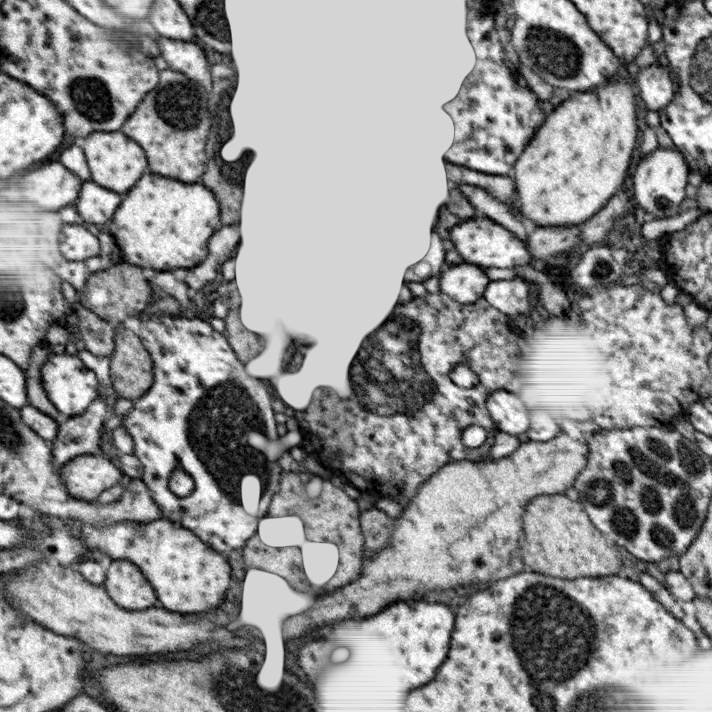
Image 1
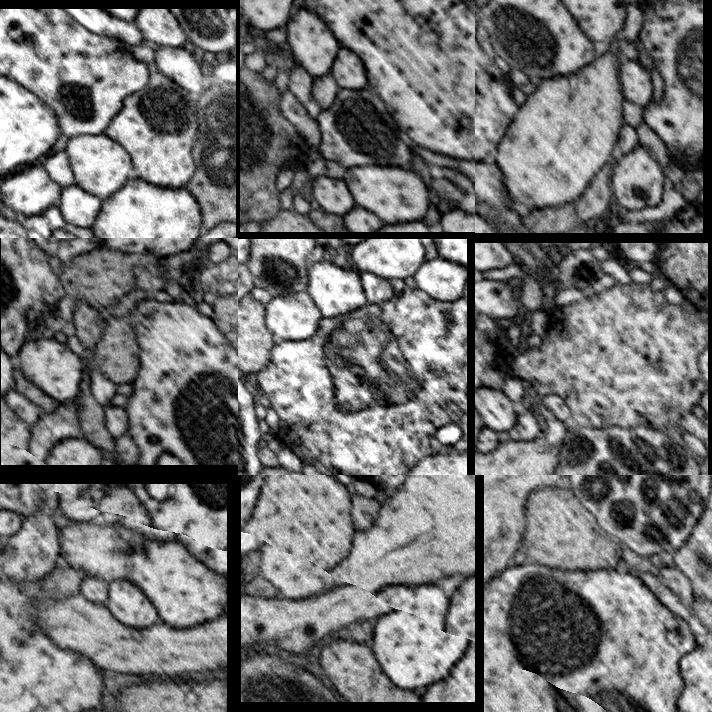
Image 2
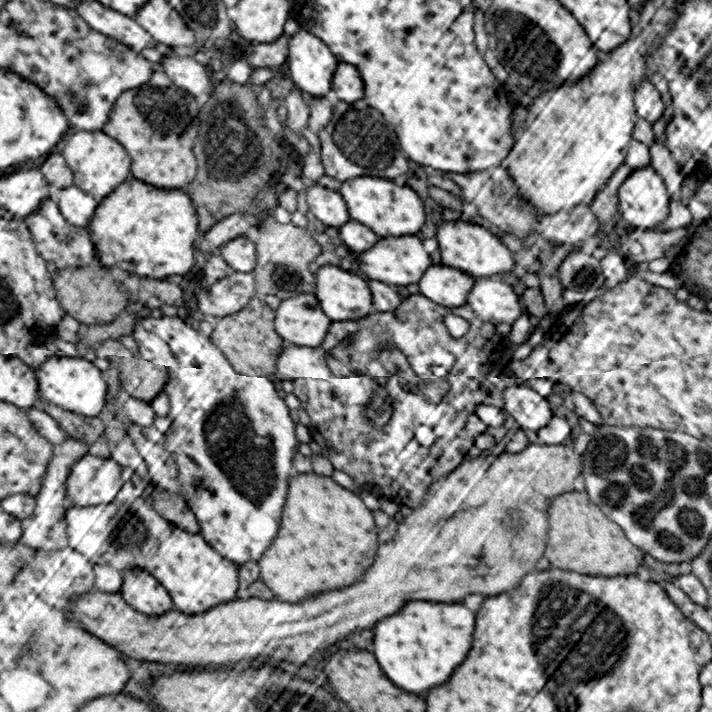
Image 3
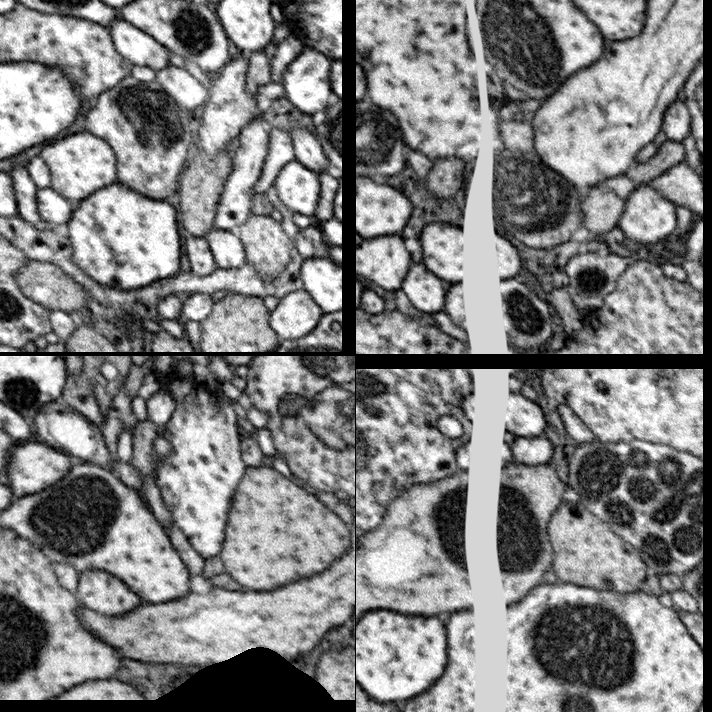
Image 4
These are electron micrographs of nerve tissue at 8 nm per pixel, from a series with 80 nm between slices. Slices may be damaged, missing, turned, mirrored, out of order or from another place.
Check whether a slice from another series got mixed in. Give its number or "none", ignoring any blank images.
none

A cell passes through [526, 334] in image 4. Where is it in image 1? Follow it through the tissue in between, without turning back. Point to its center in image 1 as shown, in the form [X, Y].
[510, 297]

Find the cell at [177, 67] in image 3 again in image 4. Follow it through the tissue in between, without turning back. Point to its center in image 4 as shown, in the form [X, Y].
[188, 92]

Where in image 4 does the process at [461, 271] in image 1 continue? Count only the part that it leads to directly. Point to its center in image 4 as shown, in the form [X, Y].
[426, 292]

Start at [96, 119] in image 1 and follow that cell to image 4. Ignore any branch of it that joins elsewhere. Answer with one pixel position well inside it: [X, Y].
[83, 52]

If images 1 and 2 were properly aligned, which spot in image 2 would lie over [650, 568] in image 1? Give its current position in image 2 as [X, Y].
[647, 561]

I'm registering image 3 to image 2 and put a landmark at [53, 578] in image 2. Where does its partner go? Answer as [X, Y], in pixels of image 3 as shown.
[67, 563]

